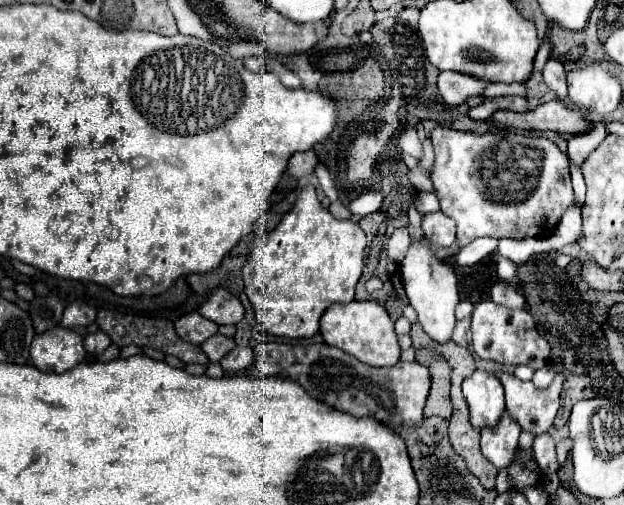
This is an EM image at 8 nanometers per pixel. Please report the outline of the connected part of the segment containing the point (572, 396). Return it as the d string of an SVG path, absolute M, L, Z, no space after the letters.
M568 376L564 380L564 386L562 386L562 394L560 394L560 402L562 402L562 408L556 416L556 422L554 426L556 428L562 428L568 418L570 418L570 410L576 402L580 400L586 400L586 398L592 398L596 396L592 390L590 390L590 378L588 376Z

